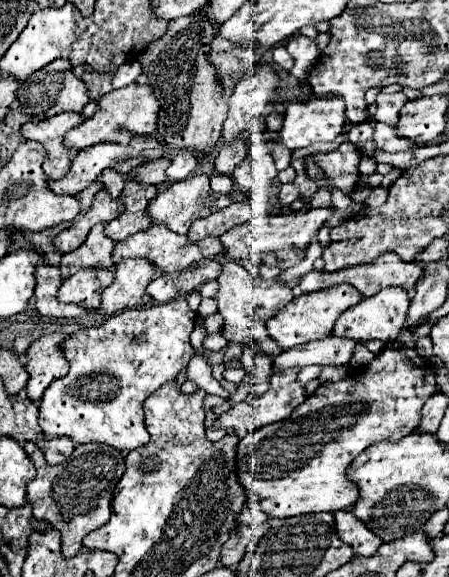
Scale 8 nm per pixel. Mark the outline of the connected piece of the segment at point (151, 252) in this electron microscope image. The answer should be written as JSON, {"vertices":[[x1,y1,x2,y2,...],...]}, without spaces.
{"vertices":[[151,225,149,229,145,231,139,231,135,235,131,235,129,239,121,241,115,245,115,251,113,251,113,261,119,263,123,257,145,257,145,259,151,259,163,273,173,273,173,271,179,271,179,269,185,269,187,265,199,261,199,259,205,259,205,257,213,257,213,255,219,255,221,253,221,241,219,237,205,237,203,241,199,243,189,243,189,237,187,235,177,235,173,231,169,231,165,225]]}

